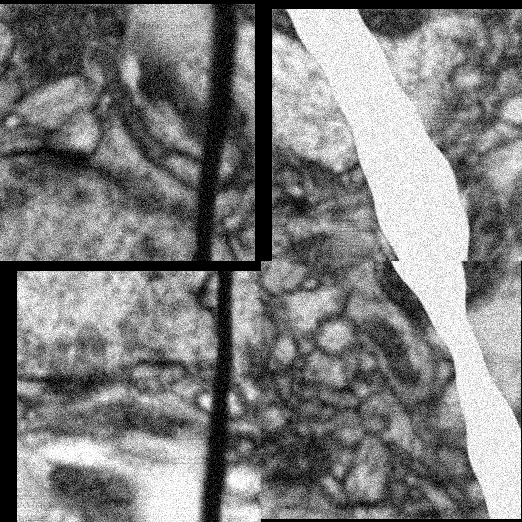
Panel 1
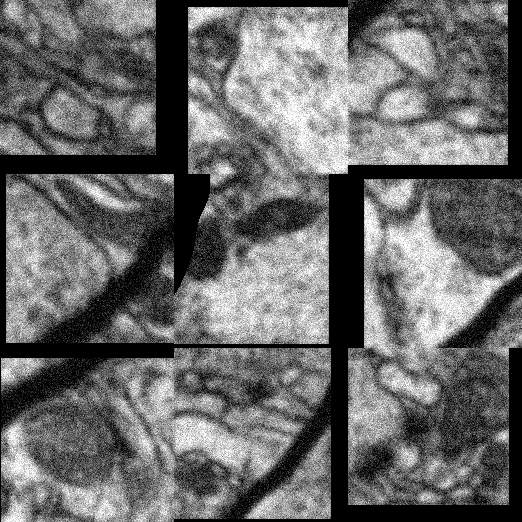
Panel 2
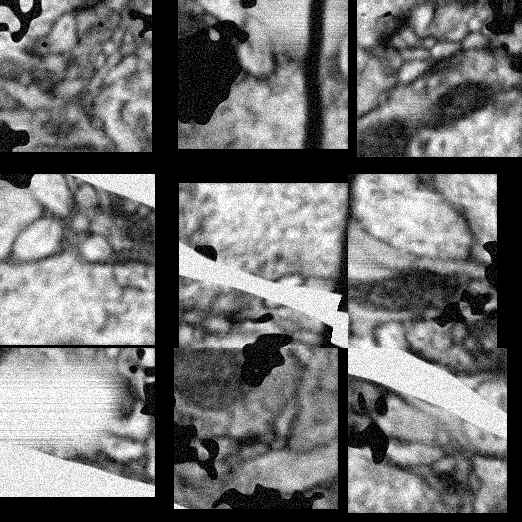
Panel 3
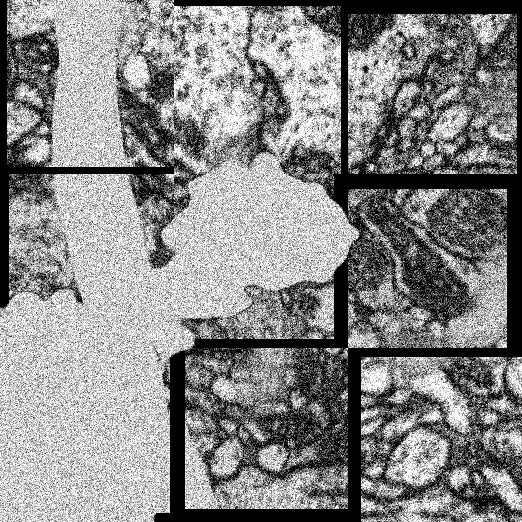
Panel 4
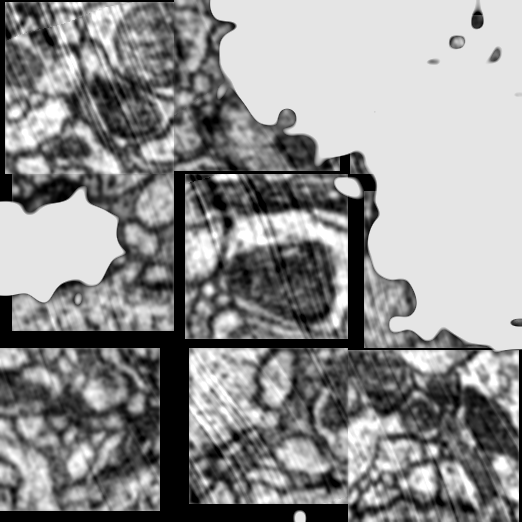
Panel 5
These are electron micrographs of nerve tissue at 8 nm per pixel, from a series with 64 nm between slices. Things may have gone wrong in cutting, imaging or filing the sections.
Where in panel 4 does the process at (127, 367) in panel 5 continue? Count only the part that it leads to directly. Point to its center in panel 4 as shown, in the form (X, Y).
(295, 396)

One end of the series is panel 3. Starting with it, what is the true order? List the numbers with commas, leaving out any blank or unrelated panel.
3, 2, 4, 1, 5

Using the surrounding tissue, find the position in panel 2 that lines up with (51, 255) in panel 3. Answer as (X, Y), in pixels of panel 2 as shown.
(424, 118)

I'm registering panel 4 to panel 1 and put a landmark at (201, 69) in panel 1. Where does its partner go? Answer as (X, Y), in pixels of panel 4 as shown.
(197, 74)

